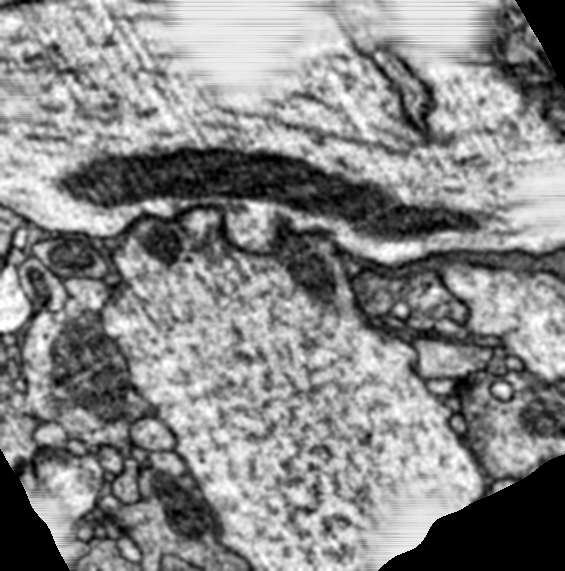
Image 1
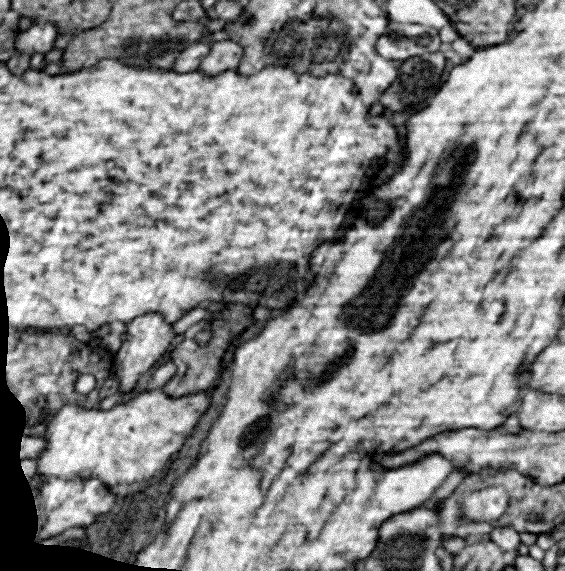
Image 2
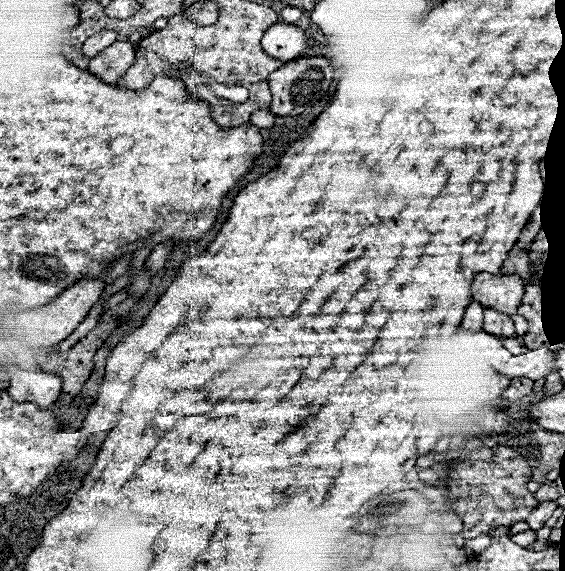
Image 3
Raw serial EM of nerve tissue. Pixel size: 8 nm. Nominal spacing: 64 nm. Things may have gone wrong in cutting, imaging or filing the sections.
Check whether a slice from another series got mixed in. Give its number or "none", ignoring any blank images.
none

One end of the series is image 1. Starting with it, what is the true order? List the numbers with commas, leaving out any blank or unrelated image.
1, 2, 3

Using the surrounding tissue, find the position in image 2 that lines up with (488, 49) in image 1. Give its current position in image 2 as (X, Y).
(384, 547)

